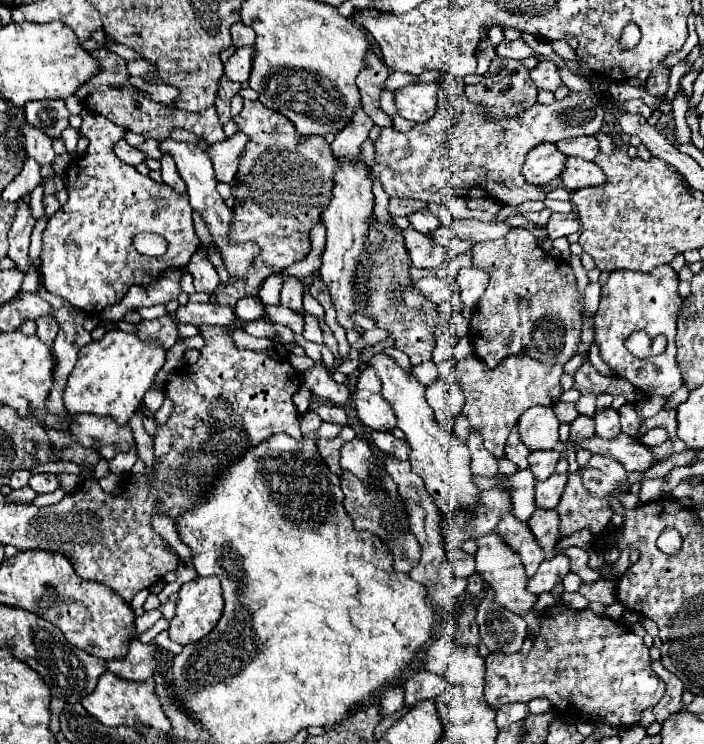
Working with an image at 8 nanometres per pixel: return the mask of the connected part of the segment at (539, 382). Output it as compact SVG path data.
M467 355L465 359L457 361L457 379L465 393L463 413L469 417L471 427L483 433L483 445L495 457L503 457L505 441L511 429L515 427L517 419L533 405L555 405L559 401L561 389L561 375L563 365L543 365L529 357L509 357L503 359L495 369L487 369L477 355Z

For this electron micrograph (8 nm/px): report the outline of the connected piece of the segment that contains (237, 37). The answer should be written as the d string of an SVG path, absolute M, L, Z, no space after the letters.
M235 23L231 27L231 37L233 37L233 45L241 47L241 45L253 45L255 43L255 31L249 29L245 23Z

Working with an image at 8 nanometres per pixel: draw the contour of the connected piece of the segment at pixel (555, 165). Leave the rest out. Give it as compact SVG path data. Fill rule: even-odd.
M541 143L529 151L523 165L523 177L531 185L547 185L561 175L565 163L567 157L561 155L553 143Z

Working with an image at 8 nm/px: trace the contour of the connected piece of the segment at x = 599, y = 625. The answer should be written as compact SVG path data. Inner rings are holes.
M553 607L543 611L541 615L541 631L533 641L533 649L527 657L521 653L515 655L495 655L491 653L485 659L485 699L493 709L499 709L505 703L521 701L527 703L529 699L541 697L549 699L553 711L565 719L573 721L587 721L593 725L611 725L611 727L629 727L635 725L641 717L641 711L655 707L665 693L665 683L657 677L651 669L649 649L643 645L643 639L625 629L623 625L595 615L591 609L571 609L571 607Z

